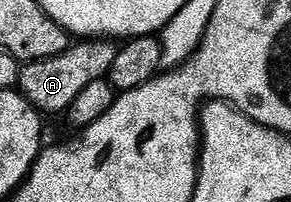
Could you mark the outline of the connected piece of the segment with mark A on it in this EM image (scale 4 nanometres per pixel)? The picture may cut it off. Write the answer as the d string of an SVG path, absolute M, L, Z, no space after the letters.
M87 39L74 42L66 51L50 59L37 59L21 67L21 76L17 78L17 87L27 102L42 116L68 112L69 107L91 85L91 81L106 78L111 64L117 56L118 44L108 39Z

